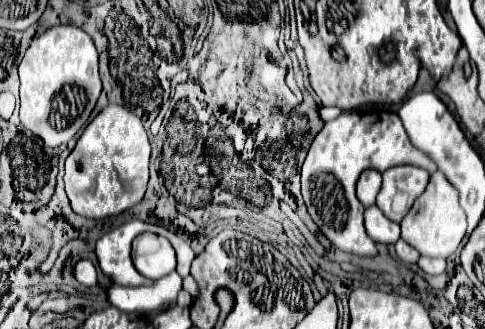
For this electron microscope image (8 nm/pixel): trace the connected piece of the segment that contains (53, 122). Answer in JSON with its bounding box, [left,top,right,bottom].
[20,26,102,146]

